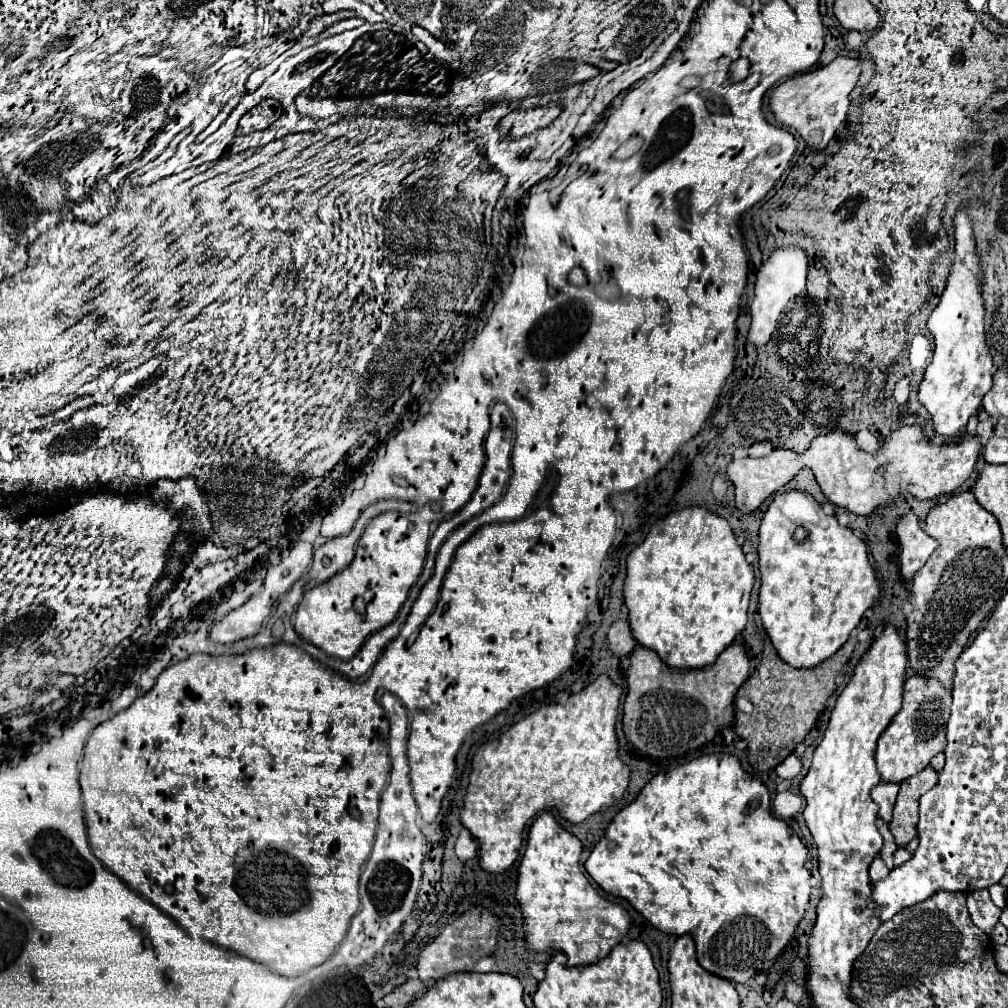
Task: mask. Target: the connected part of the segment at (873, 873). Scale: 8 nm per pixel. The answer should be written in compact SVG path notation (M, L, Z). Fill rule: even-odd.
M876 855L874 861L870 863L870 879L872 879L872 881L876 881L876 879L884 879L888 873L890 873L890 871L888 871L888 867L884 865L882 857Z

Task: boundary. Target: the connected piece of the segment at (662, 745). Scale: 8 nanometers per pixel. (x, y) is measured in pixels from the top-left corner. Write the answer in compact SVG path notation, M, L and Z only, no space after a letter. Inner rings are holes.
M732 643L716 663L696 671L668 669L654 651L636 647L626 671L628 695L624 701L622 731L626 741L650 759L674 759L712 741L720 727L734 721L734 695L750 675L748 655L742 645Z

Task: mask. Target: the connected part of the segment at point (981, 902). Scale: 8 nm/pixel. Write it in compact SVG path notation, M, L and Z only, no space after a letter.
M982 889L978 893L968 895L968 911L970 911L970 917L972 917L974 925L980 927L982 931L986 931L988 935L992 933L994 925L1000 919L1000 913L1002 913L1002 909L998 909L992 903L988 889Z

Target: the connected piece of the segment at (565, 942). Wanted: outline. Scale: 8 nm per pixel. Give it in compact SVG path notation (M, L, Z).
M542 813L530 827L516 885L526 951L560 951L568 957L568 967L580 965L578 947L586 939L594 939L600 945L600 959L604 959L612 947L622 941L630 925L626 909L600 897L588 877L580 871L580 853L582 843L562 829L552 813Z

